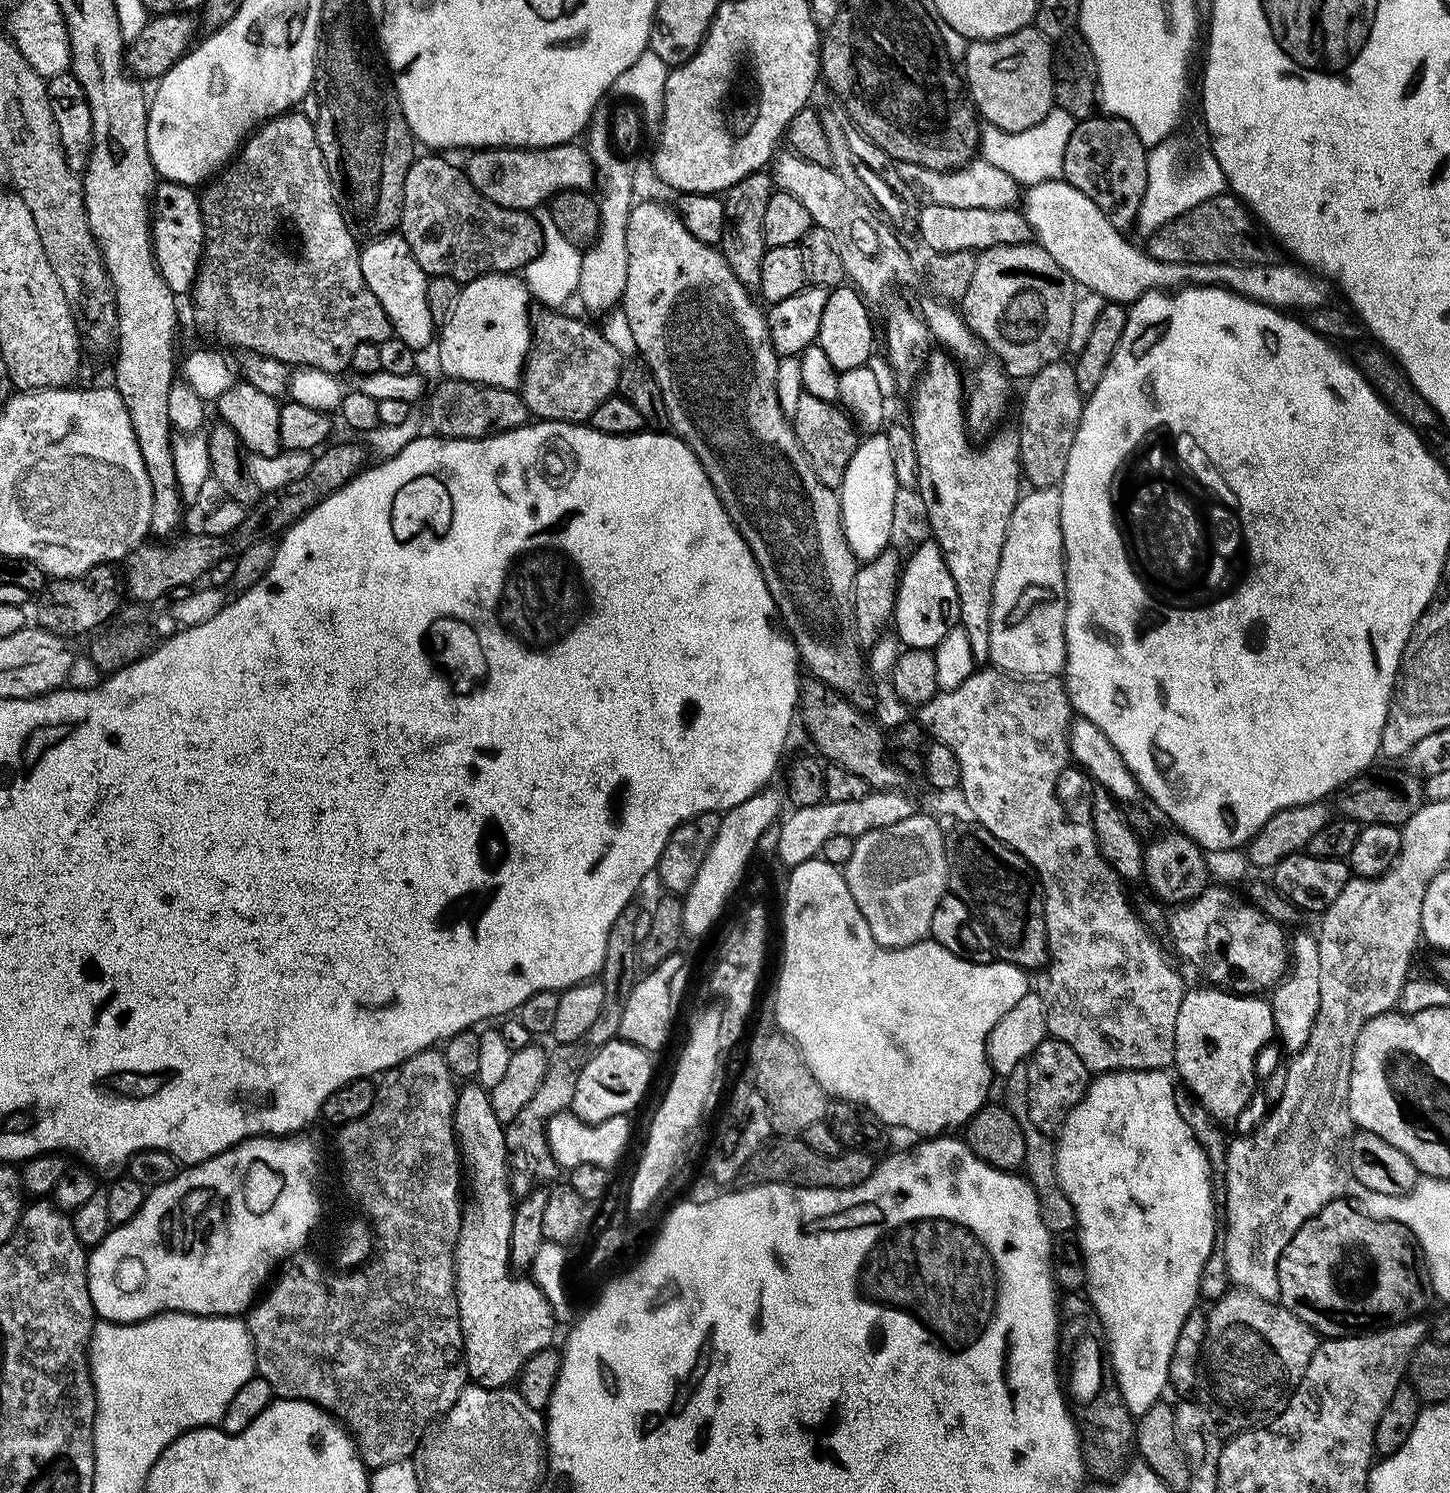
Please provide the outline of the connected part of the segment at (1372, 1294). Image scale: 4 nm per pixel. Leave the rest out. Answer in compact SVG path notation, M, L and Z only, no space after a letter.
M1344 1198L1330 1201L1318 1210L1318 1214L1298 1226L1294 1238L1290 1238L1278 1260L1278 1286L1279 1305L1324 1338L1405 1324L1407 1320L1421 1315L1420 1311L1427 1306L1430 1297L1422 1253L1412 1233L1401 1224L1372 1219L1367 1212Z

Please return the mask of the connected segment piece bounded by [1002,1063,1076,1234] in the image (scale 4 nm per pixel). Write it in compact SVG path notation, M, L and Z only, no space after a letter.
M1027 1063L1019 1064L1006 1077L1003 1084L1004 1097L1002 1097L1002 1103L1004 1107L1010 1110L1010 1114L1014 1114L1018 1126L1022 1126L1022 1138L1026 1138L1026 1158L1022 1172L1038 1198L1038 1210L1042 1214L1042 1222L1046 1226L1046 1230L1053 1234L1073 1231L1076 1228L1076 1211L1074 1206L1070 1206L1070 1198L1066 1198L1066 1194L1058 1182L1055 1143L1049 1136L1042 1134L1042 1130L1038 1130L1038 1126L1034 1126L1034 1122L1030 1122Z

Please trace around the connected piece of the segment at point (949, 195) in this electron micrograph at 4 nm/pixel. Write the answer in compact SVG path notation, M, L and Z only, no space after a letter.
M973 158L962 167L954 168L950 172L930 170L926 166L918 166L910 162L897 163L894 171L900 175L901 185L909 184L910 187L917 188L929 204L998 210L999 208L1011 208L1018 200L1016 180L1010 178L1006 170L998 170L998 166L990 166L990 162L986 162L983 158Z

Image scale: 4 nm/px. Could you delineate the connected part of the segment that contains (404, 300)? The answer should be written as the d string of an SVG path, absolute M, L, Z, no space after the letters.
M399 234L378 236L367 241L368 244L359 249L360 269L364 275L366 286L378 298L382 310L392 323L395 339L406 342L413 350L421 350L433 339L432 308L428 305L428 283L430 277L418 266L412 257L406 238Z

